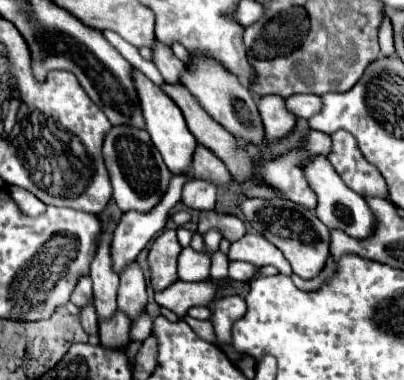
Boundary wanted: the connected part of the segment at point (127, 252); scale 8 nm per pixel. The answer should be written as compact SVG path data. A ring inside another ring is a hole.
M178 175L178 177L172 177L170 181L170 187L166 191L166 195L162 197L162 201L148 213L138 213L138 211L128 211L122 215L120 223L116 225L116 231L112 235L112 243L110 243L110 255L112 255L112 261L114 261L114 271L116 273L122 273L128 263L132 263L136 259L136 255L146 247L146 243L164 229L164 223L170 215L170 209L180 201L180 195L182 195L182 185L186 183L188 179L184 175Z

